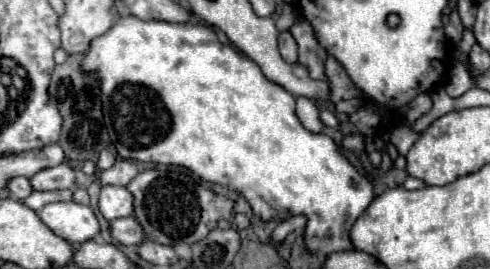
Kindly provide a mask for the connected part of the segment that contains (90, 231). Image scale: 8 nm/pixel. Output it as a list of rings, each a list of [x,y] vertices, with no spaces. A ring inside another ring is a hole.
[[[52,202],[38,212],[40,220],[70,244],[92,240],[100,232],[100,224],[90,206],[76,202]]]

